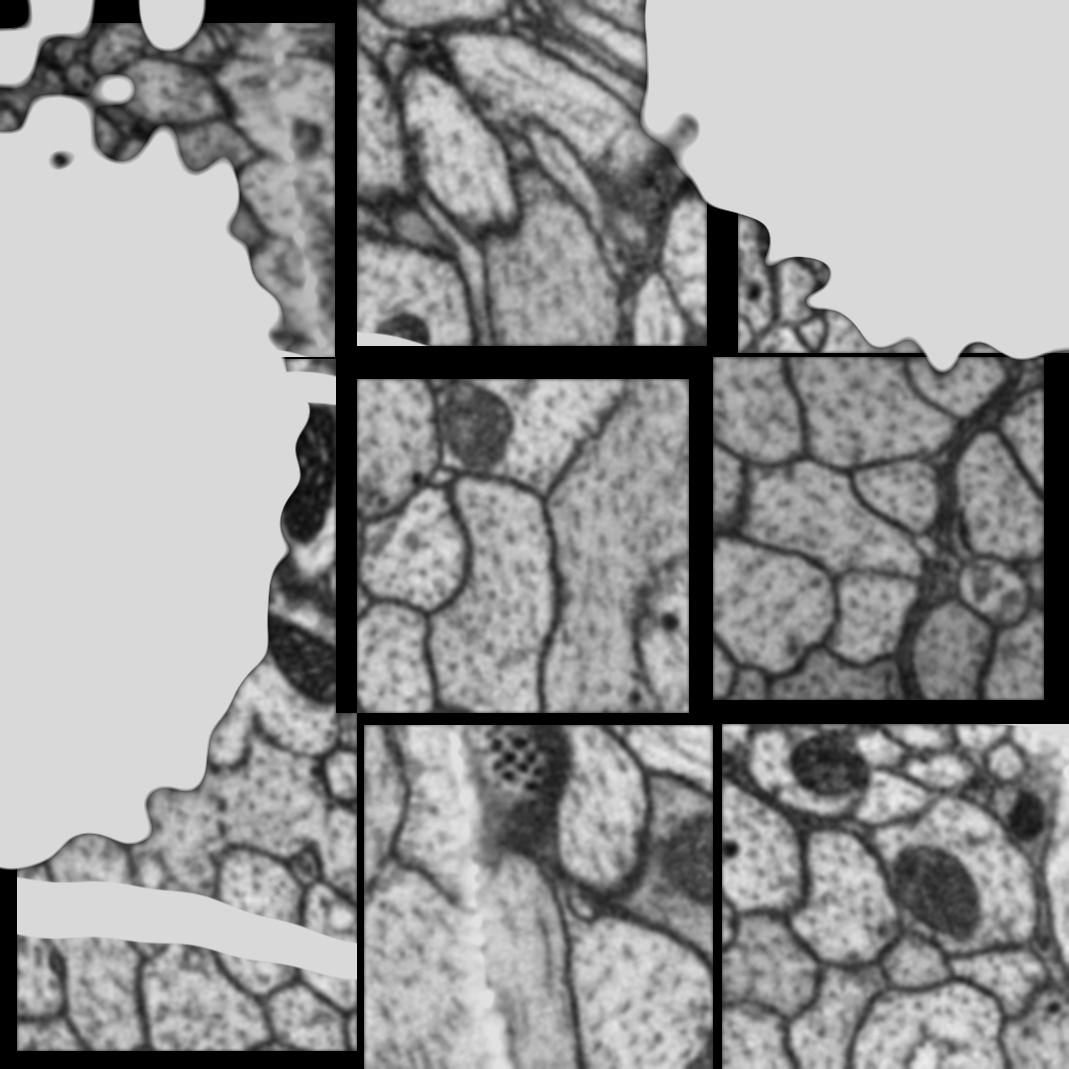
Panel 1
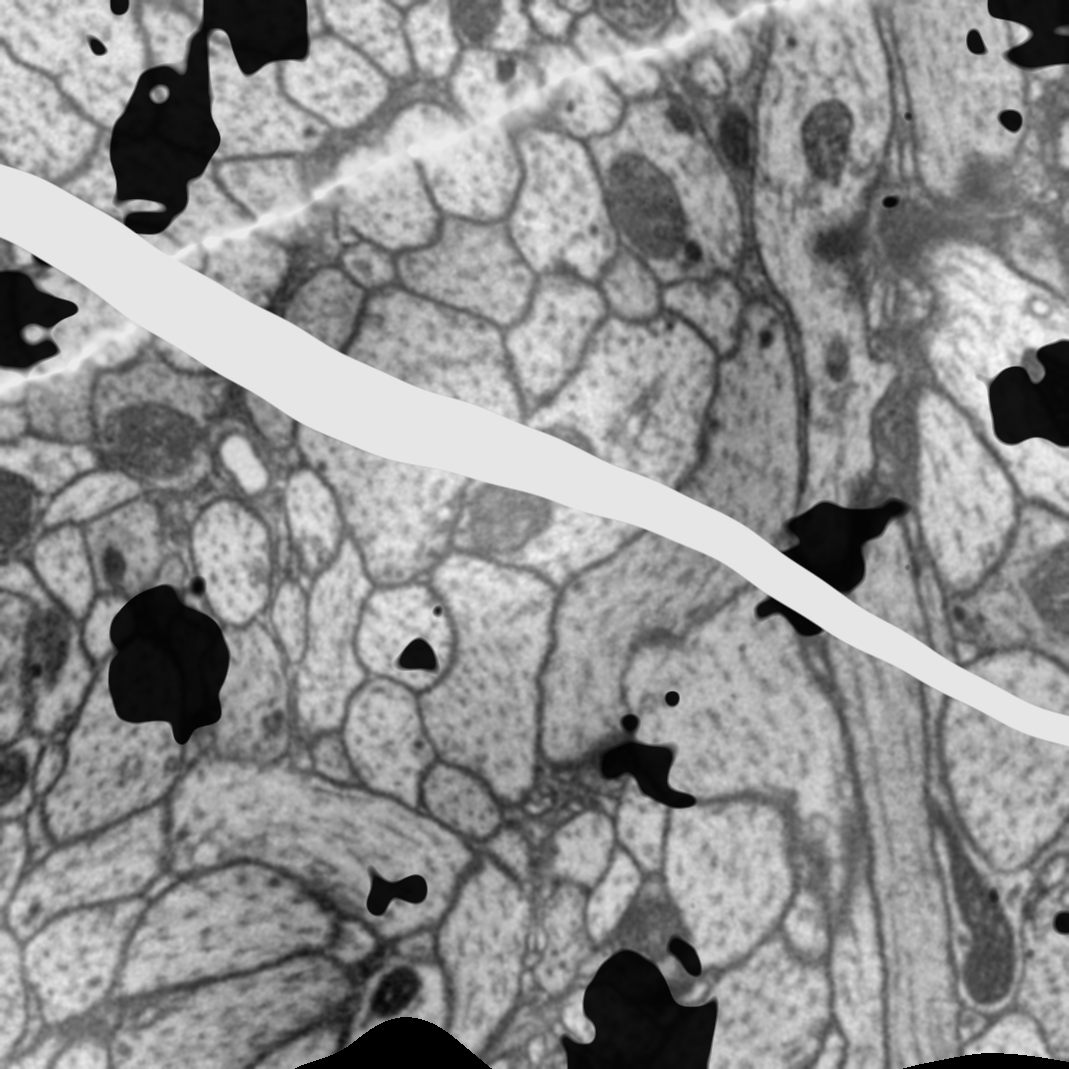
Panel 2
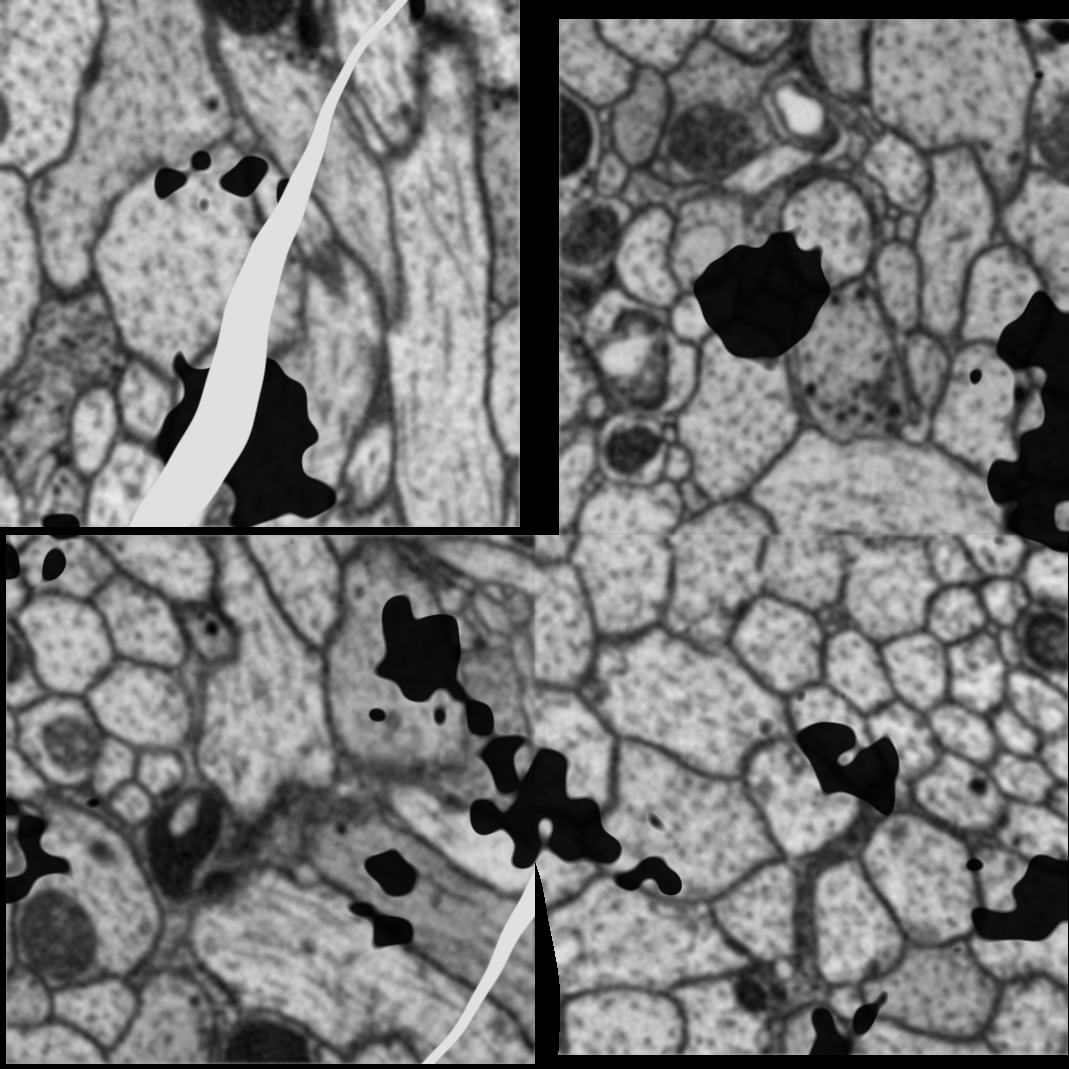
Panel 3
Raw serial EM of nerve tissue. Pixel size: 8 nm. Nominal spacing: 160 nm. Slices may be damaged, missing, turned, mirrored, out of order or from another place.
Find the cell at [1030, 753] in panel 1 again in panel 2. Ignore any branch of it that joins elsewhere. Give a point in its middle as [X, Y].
[734, 50]

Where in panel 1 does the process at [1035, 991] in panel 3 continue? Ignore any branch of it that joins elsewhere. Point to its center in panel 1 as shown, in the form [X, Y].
[823, 1039]

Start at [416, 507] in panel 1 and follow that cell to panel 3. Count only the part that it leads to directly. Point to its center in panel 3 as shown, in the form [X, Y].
[1007, 305]

